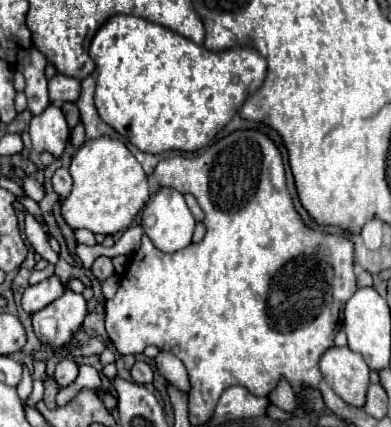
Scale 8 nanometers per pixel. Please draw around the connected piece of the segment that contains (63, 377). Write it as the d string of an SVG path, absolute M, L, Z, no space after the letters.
M61 359L57 363L57 367L55 367L55 381L57 381L59 387L67 387L67 385L71 385L75 381L77 373L79 373L79 367L77 367L75 361Z

